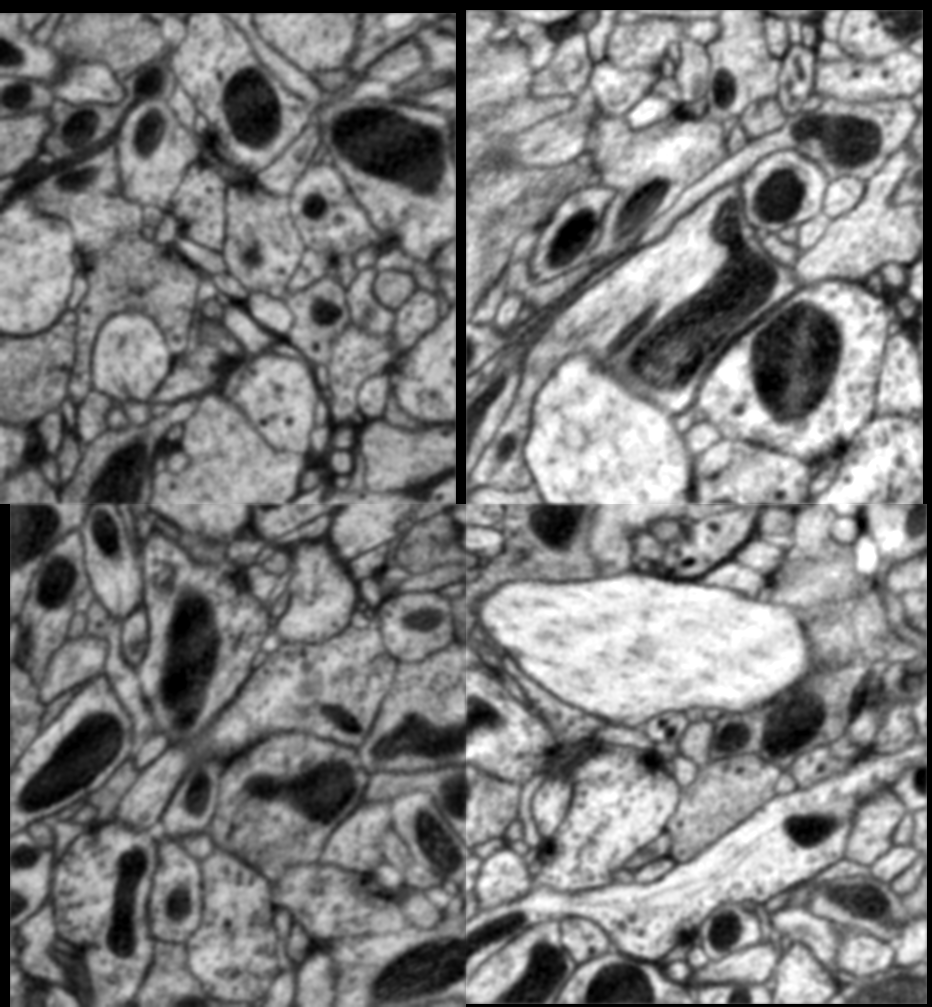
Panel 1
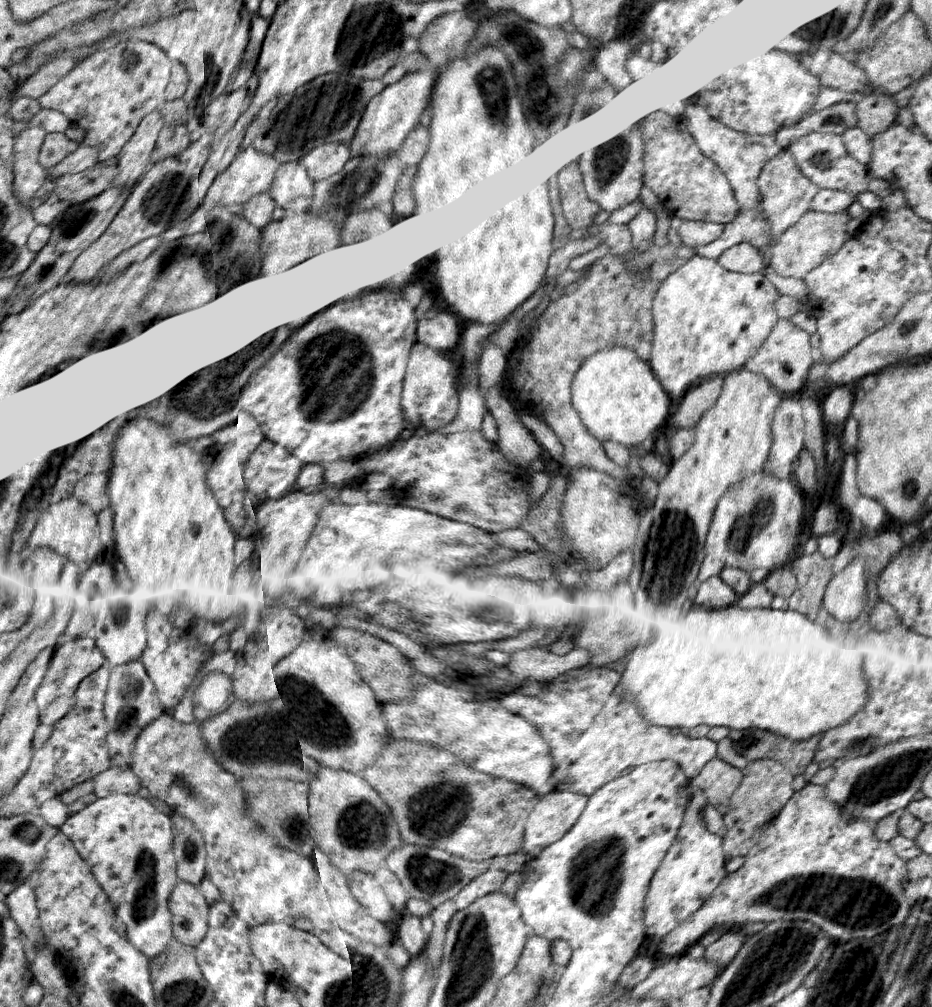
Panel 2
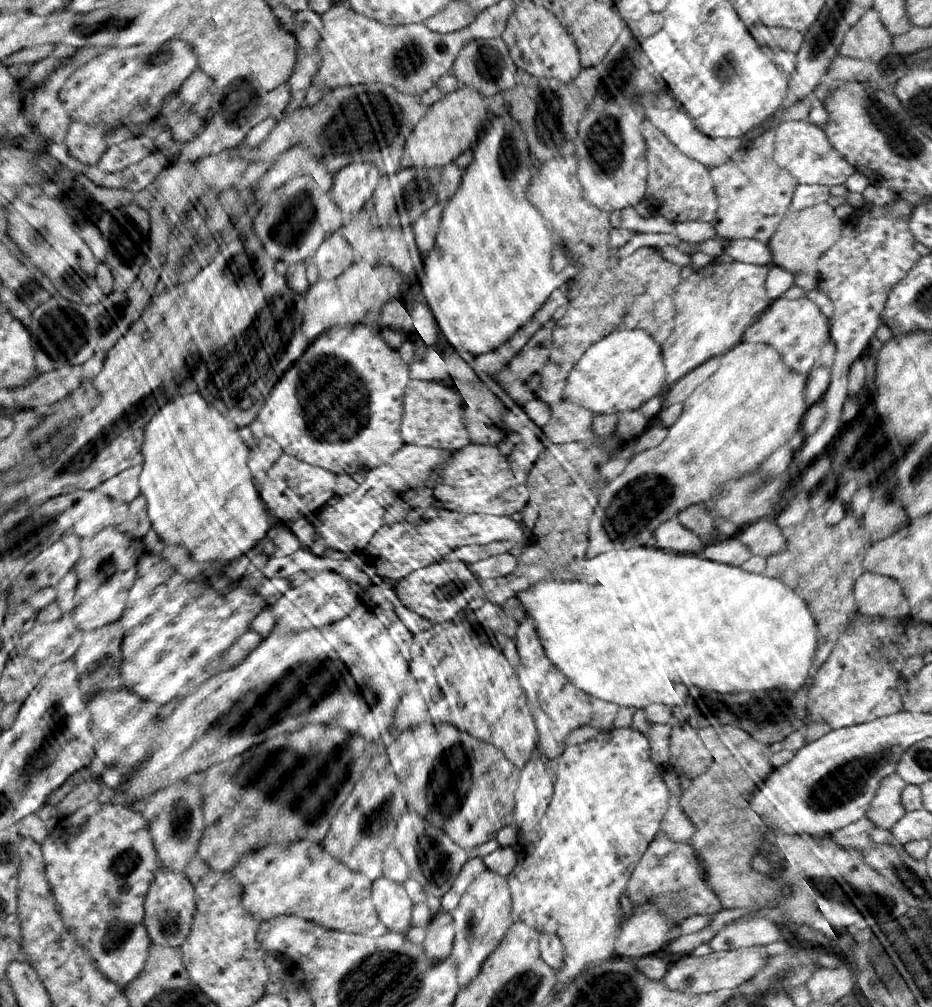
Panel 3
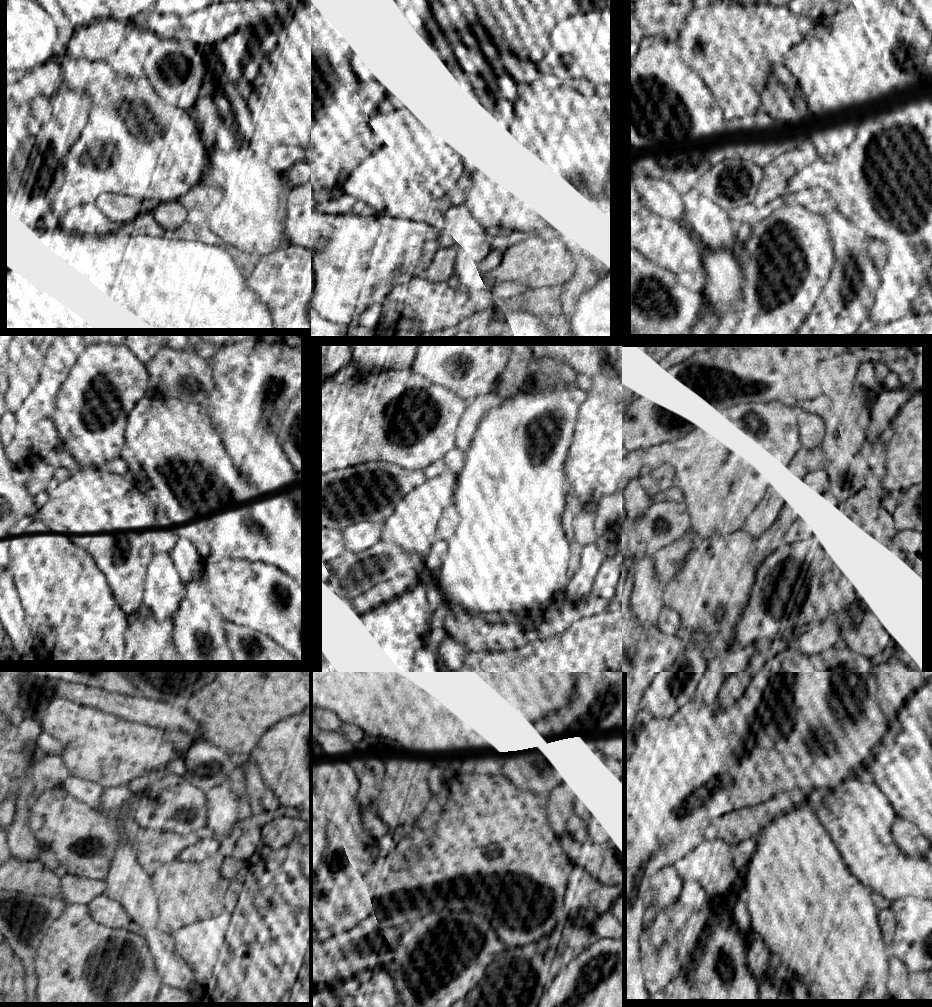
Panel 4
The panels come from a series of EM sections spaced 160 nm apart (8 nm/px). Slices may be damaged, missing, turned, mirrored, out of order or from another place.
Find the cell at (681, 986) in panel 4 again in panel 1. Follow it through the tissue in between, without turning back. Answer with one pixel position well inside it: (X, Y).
(77, 663)

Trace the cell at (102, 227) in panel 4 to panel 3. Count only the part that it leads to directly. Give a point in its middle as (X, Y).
(670, 536)

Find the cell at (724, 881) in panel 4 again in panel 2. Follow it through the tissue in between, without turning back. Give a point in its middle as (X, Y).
(73, 530)

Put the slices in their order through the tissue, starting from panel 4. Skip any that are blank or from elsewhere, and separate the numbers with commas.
4, 2, 3, 1

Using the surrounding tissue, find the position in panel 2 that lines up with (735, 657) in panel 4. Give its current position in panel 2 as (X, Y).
(104, 260)

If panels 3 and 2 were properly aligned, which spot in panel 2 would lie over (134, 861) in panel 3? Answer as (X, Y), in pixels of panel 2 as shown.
(157, 851)

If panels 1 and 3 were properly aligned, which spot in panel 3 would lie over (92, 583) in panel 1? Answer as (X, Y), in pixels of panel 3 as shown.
(75, 583)

